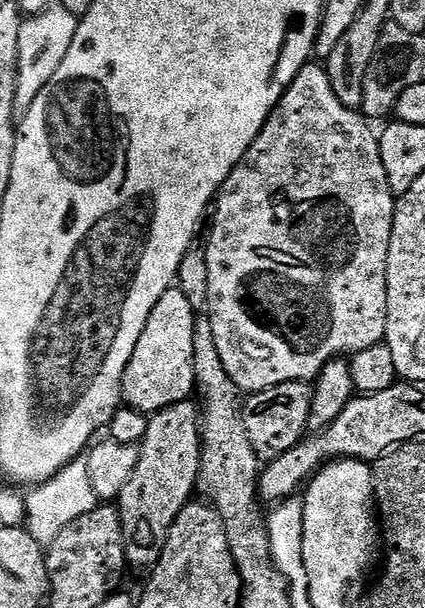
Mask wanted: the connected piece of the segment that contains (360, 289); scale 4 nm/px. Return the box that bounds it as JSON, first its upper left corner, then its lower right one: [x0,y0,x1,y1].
[205,62,397,393]

